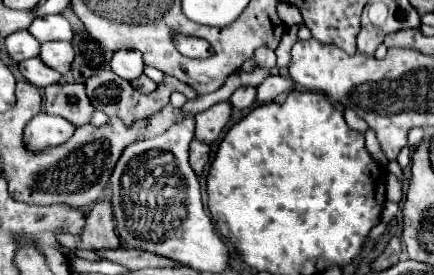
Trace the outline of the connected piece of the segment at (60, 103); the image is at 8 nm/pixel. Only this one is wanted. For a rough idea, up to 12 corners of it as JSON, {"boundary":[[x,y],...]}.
{"boundary":[[82,83],[44,89],[46,113],[74,127],[90,123],[94,107]]}

